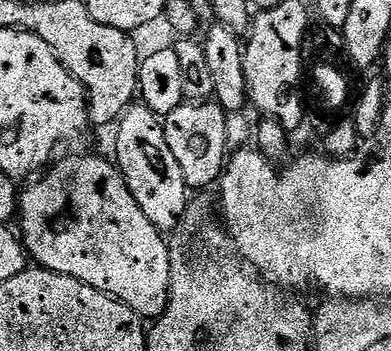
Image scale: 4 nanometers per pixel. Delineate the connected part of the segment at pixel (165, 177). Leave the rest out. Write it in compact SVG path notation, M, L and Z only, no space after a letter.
M135 103L119 118L115 131L113 160L123 172L133 199L137 199L137 207L145 211L145 219L149 219L149 223L153 223L153 227L157 227L160 233L170 235L174 229L176 232L187 213L189 190L173 150L169 143L165 143L162 120L149 111L147 105Z

